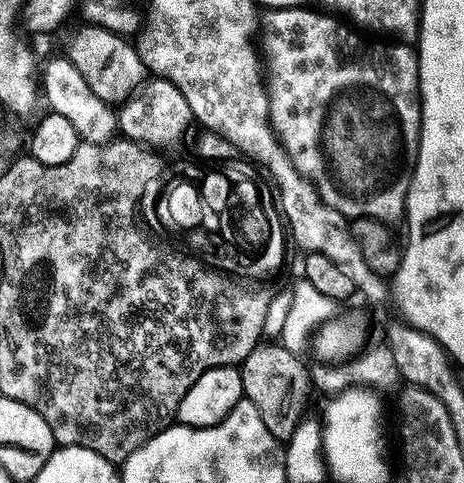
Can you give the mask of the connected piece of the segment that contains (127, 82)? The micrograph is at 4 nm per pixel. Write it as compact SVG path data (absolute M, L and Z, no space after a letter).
M86 24L66 44L65 59L80 70L80 78L88 82L92 94L106 101L111 106L121 105L123 100L137 92L142 81L147 79L148 69L142 63L141 51L130 45L125 36L117 36L115 32L104 30L95 24Z

